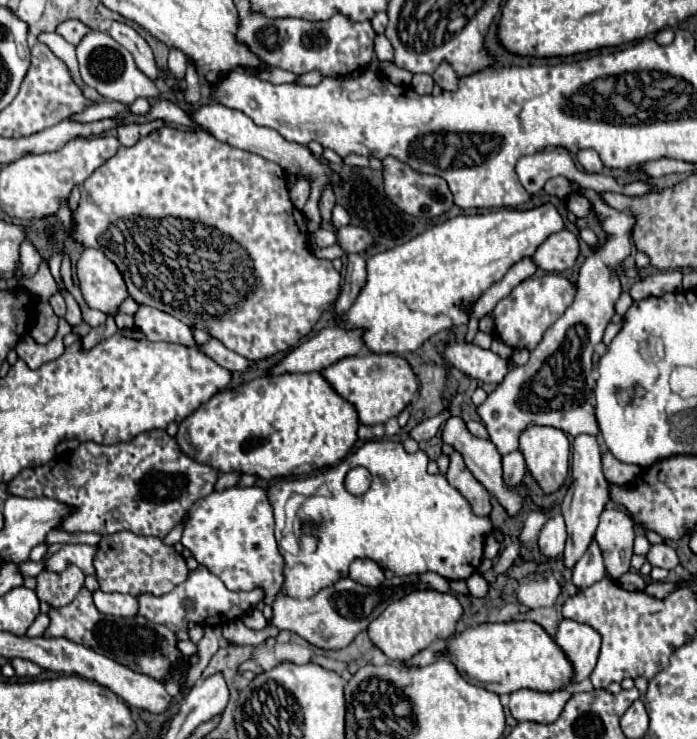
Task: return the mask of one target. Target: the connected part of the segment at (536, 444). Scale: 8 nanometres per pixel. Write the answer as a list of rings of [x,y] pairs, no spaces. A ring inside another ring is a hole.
[[[528,427],[520,437],[520,451],[524,451],[524,459],[528,465],[528,471],[538,481],[538,485],[546,493],[558,491],[558,487],[564,483],[568,475],[568,461],[570,461],[570,441],[568,435],[562,429],[556,427]]]

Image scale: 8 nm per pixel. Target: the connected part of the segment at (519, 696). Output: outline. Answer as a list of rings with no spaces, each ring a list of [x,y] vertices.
[[[520,689],[520,691],[510,693],[508,709],[516,721],[554,723],[570,697],[572,693],[568,689],[558,689],[550,693],[542,693],[534,689]]]

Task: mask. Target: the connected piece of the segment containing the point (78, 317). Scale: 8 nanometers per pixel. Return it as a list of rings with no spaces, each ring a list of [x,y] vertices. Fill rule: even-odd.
[[[64,291],[62,295],[64,295],[64,299],[66,299],[66,321],[68,321],[70,325],[82,323],[82,313],[80,313],[80,307],[78,307],[78,303],[74,301],[74,297],[72,297],[68,291]]]

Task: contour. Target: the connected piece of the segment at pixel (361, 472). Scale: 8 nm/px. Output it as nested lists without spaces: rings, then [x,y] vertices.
[[[364,467],[350,469],[344,479],[344,485],[352,495],[364,495],[364,491],[368,491],[370,483],[372,483],[372,475]]]

